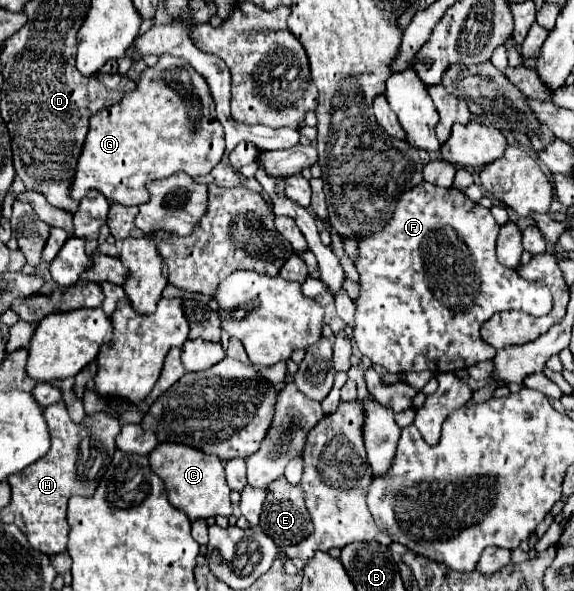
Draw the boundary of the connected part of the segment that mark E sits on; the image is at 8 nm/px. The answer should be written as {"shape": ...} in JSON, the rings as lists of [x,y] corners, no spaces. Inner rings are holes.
{"shape":[[[283,478],[269,484],[267,490],[269,490],[269,498],[265,498],[261,520],[259,520],[261,530],[265,534],[269,534],[269,538],[273,538],[273,542],[277,542],[279,548],[293,546],[293,544],[305,540],[313,532],[313,524],[311,524],[311,518],[309,518],[309,512],[307,512],[307,506],[305,506],[303,490],[299,486],[289,484]]]}

